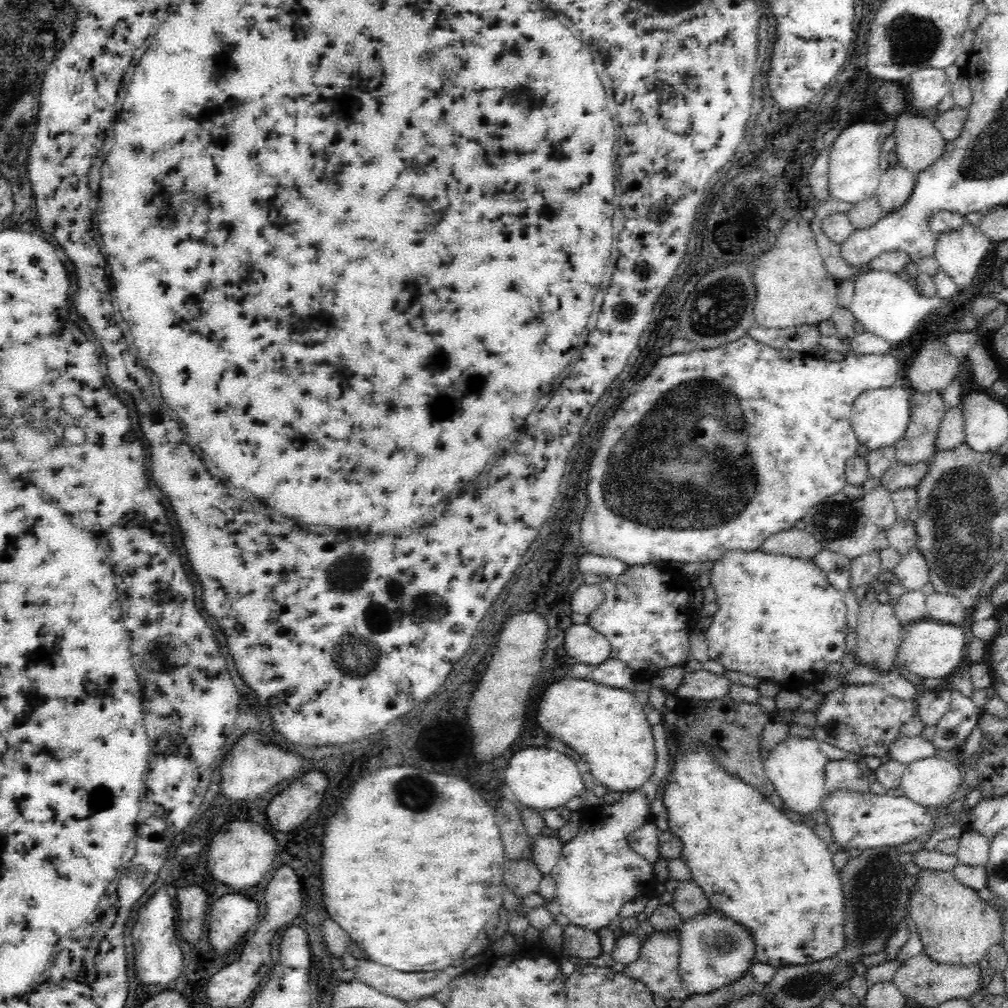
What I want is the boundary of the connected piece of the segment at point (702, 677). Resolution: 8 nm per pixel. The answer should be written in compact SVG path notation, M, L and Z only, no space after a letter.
M708 670L685 671L680 685L674 691L674 699L716 700L729 694L730 680Z

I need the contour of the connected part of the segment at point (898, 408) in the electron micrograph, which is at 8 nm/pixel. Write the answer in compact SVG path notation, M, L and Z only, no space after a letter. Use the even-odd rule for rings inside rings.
M904 382L891 387L867 390L854 401L850 422L860 445L870 450L895 446L904 436L909 420L911 390Z

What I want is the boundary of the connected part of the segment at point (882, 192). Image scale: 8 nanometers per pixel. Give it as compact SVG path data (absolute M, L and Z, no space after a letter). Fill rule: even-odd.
M892 160L884 173L881 173L879 185L875 192L880 208L885 214L890 214L902 208L908 196L914 190L915 176L902 165Z

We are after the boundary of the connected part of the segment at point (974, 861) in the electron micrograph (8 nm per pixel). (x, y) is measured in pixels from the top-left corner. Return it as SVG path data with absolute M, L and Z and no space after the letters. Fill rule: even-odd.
M966 830L958 836L959 847L956 852L960 864L985 866L989 858L991 839L980 831Z

